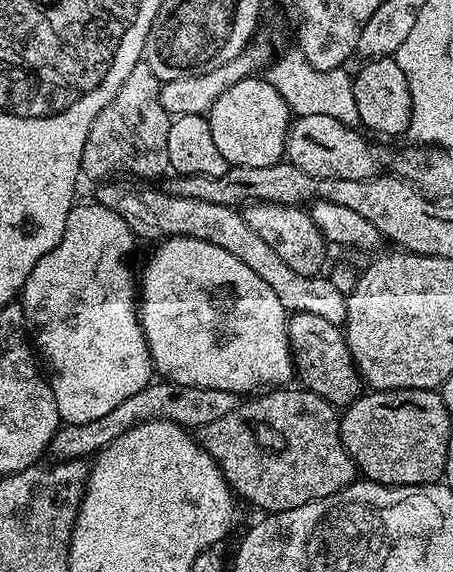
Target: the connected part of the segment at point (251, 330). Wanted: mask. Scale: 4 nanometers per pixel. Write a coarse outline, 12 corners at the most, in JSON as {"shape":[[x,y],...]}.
{"shape":[[206,239],[139,271],[154,368],[253,393],[295,375],[285,306]]}

